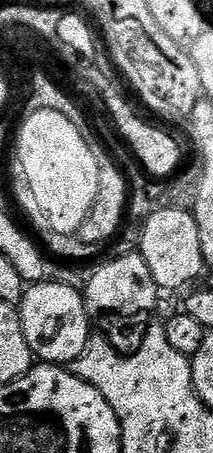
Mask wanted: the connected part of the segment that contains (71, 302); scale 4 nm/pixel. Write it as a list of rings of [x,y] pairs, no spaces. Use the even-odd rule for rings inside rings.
[[[52,278],[33,282],[26,287],[19,301],[19,315],[23,326],[23,338],[38,361],[47,364],[72,365],[89,345],[89,319],[91,313],[85,307],[85,297],[69,284],[60,284]]]

